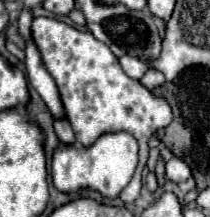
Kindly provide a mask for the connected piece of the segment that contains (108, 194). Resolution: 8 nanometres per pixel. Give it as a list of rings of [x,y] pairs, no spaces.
[[[115,132],[115,134],[103,134],[89,148],[77,144],[59,146],[53,154],[51,178],[59,192],[77,192],[87,188],[99,192],[103,198],[113,200],[129,184],[135,166],[137,166],[137,140],[127,132]]]

